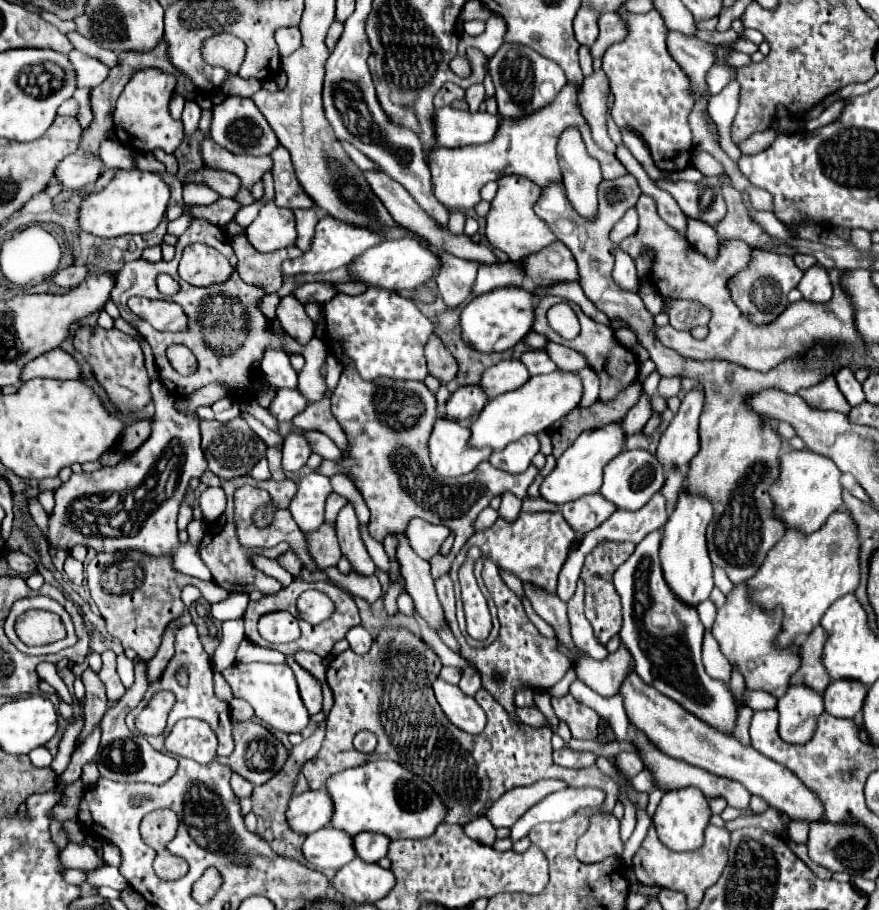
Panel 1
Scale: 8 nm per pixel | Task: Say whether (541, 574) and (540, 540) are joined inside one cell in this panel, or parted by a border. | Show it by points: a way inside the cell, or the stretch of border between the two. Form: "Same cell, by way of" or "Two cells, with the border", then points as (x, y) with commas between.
Same cell, by way of (542, 564)

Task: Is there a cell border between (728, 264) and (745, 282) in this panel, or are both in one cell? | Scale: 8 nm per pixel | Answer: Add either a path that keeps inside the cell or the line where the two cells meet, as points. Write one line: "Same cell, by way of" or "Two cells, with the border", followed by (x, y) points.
Two cells, with the border (730, 280), (734, 275), (739, 274), (739, 270), (745, 269), (745, 266), (747, 266), (747, 264), (750, 262), (751, 248)

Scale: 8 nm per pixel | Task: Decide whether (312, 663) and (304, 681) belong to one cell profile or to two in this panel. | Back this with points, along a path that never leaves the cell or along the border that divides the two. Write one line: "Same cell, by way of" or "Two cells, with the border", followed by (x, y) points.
Two cells, with the border (293, 657), (300, 667), (306, 669), (321, 684)

